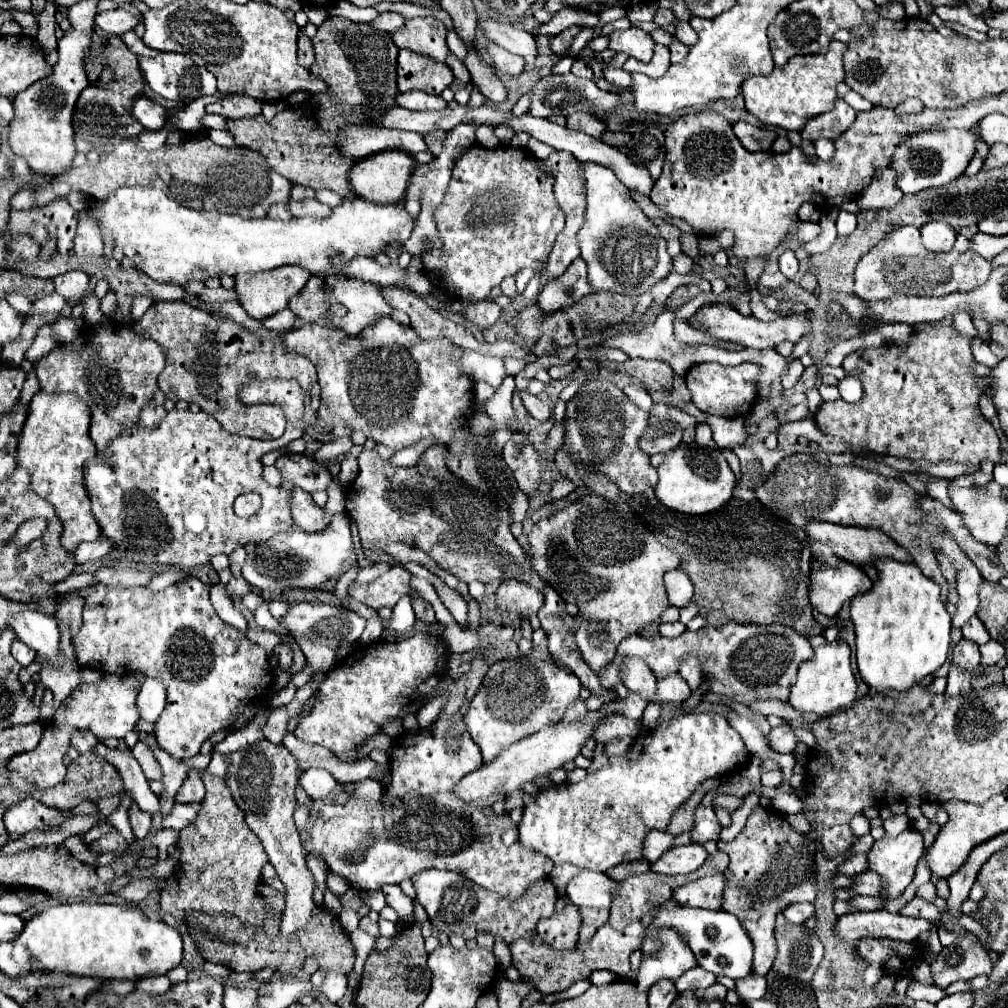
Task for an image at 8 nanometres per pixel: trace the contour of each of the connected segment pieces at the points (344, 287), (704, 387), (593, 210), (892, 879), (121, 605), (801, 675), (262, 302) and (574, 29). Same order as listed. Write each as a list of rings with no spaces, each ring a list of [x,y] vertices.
[[[340,278],[338,284],[328,294],[328,304],[344,304],[348,312],[336,316],[328,310],[328,318],[334,320],[336,328],[346,330],[350,336],[358,336],[366,326],[374,324],[384,316],[392,316],[394,308],[382,296],[382,286],[374,282],[360,282],[350,278]]]
[[[714,362],[696,364],[686,374],[686,386],[692,392],[692,402],[704,412],[704,414],[716,414],[724,418],[736,418],[746,416],[752,406],[756,404],[756,378],[760,376],[758,364],[738,364],[738,366],[722,366]]]
[[[586,162],[588,208],[584,224],[578,230],[582,258],[588,264],[588,276],[594,290],[608,290],[618,294],[644,294],[658,280],[672,272],[672,258],[666,252],[666,240],[660,238],[658,228],[650,224],[648,216],[632,200],[630,190],[616,178],[616,174],[600,164]]]
[[[906,828],[896,838],[884,836],[874,842],[868,852],[868,870],[880,874],[884,880],[886,896],[880,898],[884,904],[902,896],[914,878],[916,862],[922,854],[924,840],[916,828]]]
[[[186,576],[162,592],[150,592],[148,588],[138,586],[110,588],[102,596],[102,584],[96,584],[74,594],[84,600],[82,630],[74,638],[78,662],[92,670],[116,672],[118,666],[122,672],[142,672],[160,680],[166,686],[168,702],[156,720],[154,734],[160,746],[178,760],[196,756],[208,736],[232,726],[234,710],[244,710],[242,702],[260,700],[264,690],[272,686],[274,674],[266,650],[252,644],[244,634],[218,618],[208,598],[208,586],[194,576]]]
[[[844,640],[830,642],[816,648],[812,660],[802,662],[798,670],[798,680],[790,688],[790,704],[800,712],[814,712],[818,716],[828,716],[838,708],[848,708],[856,700],[856,678],[850,666],[850,646]]]
[[[278,266],[278,268],[268,270],[268,272],[236,276],[236,292],[240,294],[240,302],[242,302],[244,310],[252,318],[264,320],[264,318],[284,310],[288,306],[288,300],[304,288],[308,278],[310,278],[310,272],[300,268],[300,266]]]
[[[570,26],[568,30],[552,36],[552,38],[550,38],[550,48],[552,48],[552,52],[558,54],[558,56],[564,56],[564,54],[570,50],[570,44],[572,44],[574,36],[576,36],[580,30],[582,30],[582,26]]]

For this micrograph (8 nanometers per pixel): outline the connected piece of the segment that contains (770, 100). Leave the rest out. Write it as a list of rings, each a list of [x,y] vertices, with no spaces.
[[[832,40],[826,54],[794,56],[786,62],[786,66],[774,66],[768,76],[748,76],[742,84],[746,110],[764,124],[800,132],[810,118],[834,108],[834,102],[838,98],[836,86],[844,80],[842,54],[846,48],[848,46],[844,42]]]

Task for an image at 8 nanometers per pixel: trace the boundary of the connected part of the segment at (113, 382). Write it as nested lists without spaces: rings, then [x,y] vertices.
[[[110,324],[106,328],[96,330],[94,334],[100,334],[100,336],[88,336],[88,338],[74,340],[70,344],[58,344],[36,368],[36,374],[40,380],[42,392],[74,392],[90,406],[92,410],[90,438],[96,444],[98,454],[104,454],[112,438],[116,438],[126,428],[132,428],[138,424],[142,408],[152,400],[154,390],[158,388],[158,376],[166,366],[166,354],[154,340],[138,338],[138,334],[128,326]]]

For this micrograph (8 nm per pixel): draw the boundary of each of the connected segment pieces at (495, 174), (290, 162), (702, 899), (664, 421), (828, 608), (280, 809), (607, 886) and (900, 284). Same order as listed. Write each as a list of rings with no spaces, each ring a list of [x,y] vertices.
[[[472,144],[454,162],[450,184],[446,188],[442,206],[436,212],[444,254],[440,258],[432,258],[430,266],[426,266],[426,276],[432,280],[434,288],[450,294],[456,300],[486,300],[494,286],[498,286],[504,278],[514,276],[518,270],[544,270],[554,240],[564,228],[564,212],[554,198],[552,186],[552,174],[544,172],[542,162],[526,148],[512,148],[510,144],[504,144],[488,150],[480,144]]]
[[[328,16],[324,24],[318,26],[312,46],[316,60],[310,72],[328,84],[332,96],[330,92],[314,94],[310,102],[314,108],[302,108],[300,112],[286,108],[272,120],[264,120],[262,114],[252,118],[230,118],[226,120],[226,130],[240,146],[260,152],[266,162],[290,182],[310,186],[314,190],[328,188],[344,198],[350,192],[348,174],[354,160],[336,152],[334,142],[338,128],[346,124],[374,126],[372,120],[396,104],[398,48],[388,32],[338,16]]]
[[[724,874],[698,878],[696,882],[690,882],[690,884],[684,884],[680,888],[676,888],[674,890],[674,900],[678,900],[680,906],[720,910],[722,908],[724,886],[726,886],[726,876]]]
[[[654,404],[650,410],[648,430],[640,438],[640,448],[646,454],[668,452],[682,442],[682,432],[688,426],[696,426],[696,418],[666,404]]]
[[[812,560],[810,572],[810,604],[824,616],[836,616],[844,602],[860,592],[868,592],[872,580],[866,572],[850,562],[828,566],[826,562]]]
[[[270,740],[254,742],[248,748],[236,750],[228,754],[228,772],[226,772],[226,786],[230,788],[234,802],[246,814],[246,824],[250,830],[260,838],[272,866],[278,872],[278,878],[288,888],[286,894],[286,910],[280,922],[282,938],[290,940],[298,930],[302,930],[312,918],[312,892],[314,892],[314,876],[306,866],[306,852],[300,840],[300,834],[294,824],[294,810],[296,798],[294,788],[298,782],[298,764],[296,758],[282,746],[272,744]]]
[[[582,870],[568,882],[566,896],[576,906],[592,906],[592,908],[610,908],[612,896],[618,890],[618,882],[608,878],[604,872]]]
[[[904,226],[886,234],[868,254],[864,254],[854,272],[854,294],[862,300],[876,302],[888,300],[896,294],[916,294],[916,296],[946,296],[952,292],[970,292],[982,286],[994,264],[974,250],[966,252],[946,252],[934,254],[922,248],[918,228]]]

